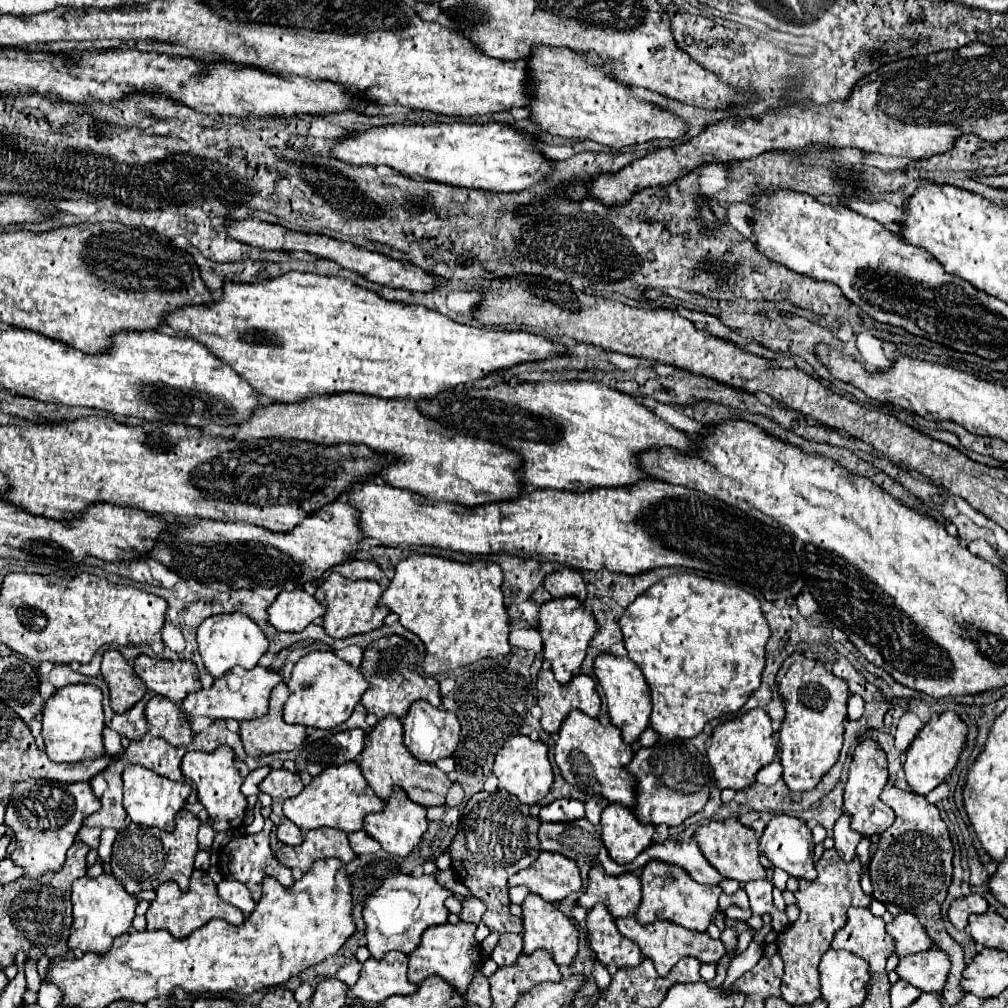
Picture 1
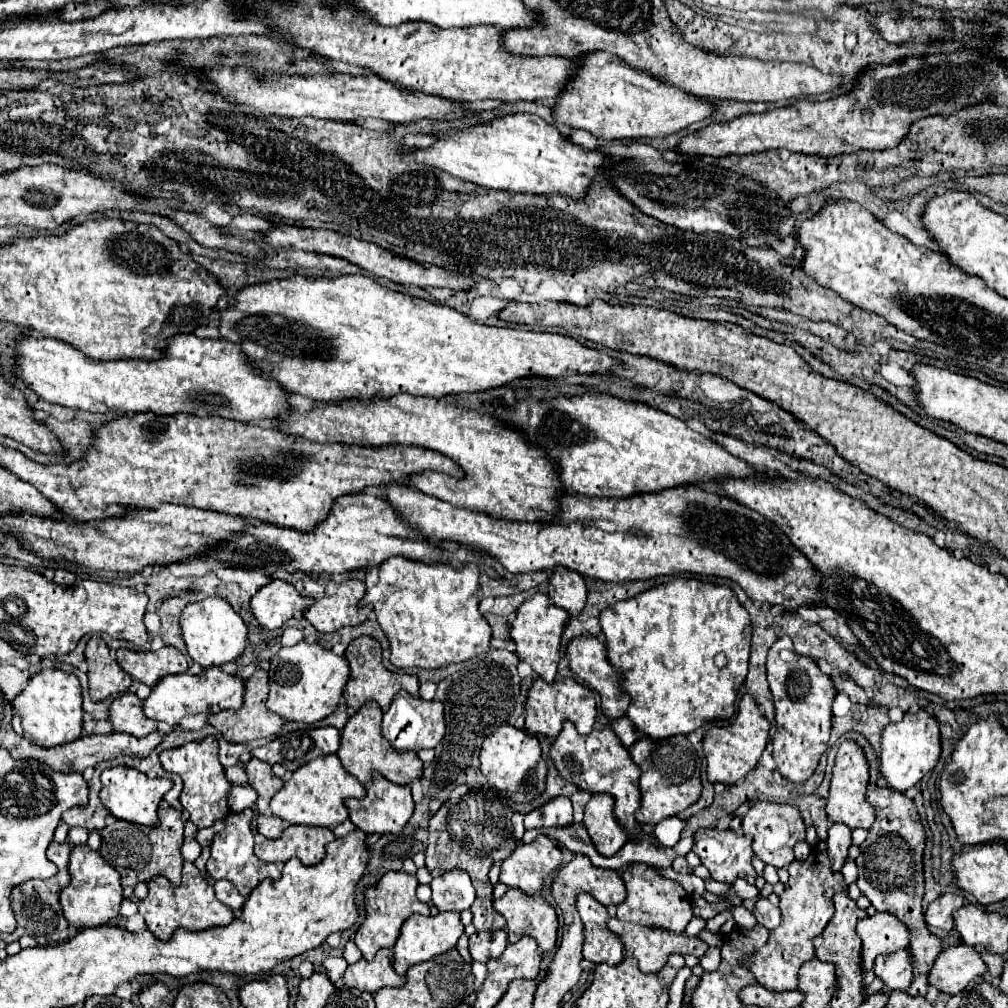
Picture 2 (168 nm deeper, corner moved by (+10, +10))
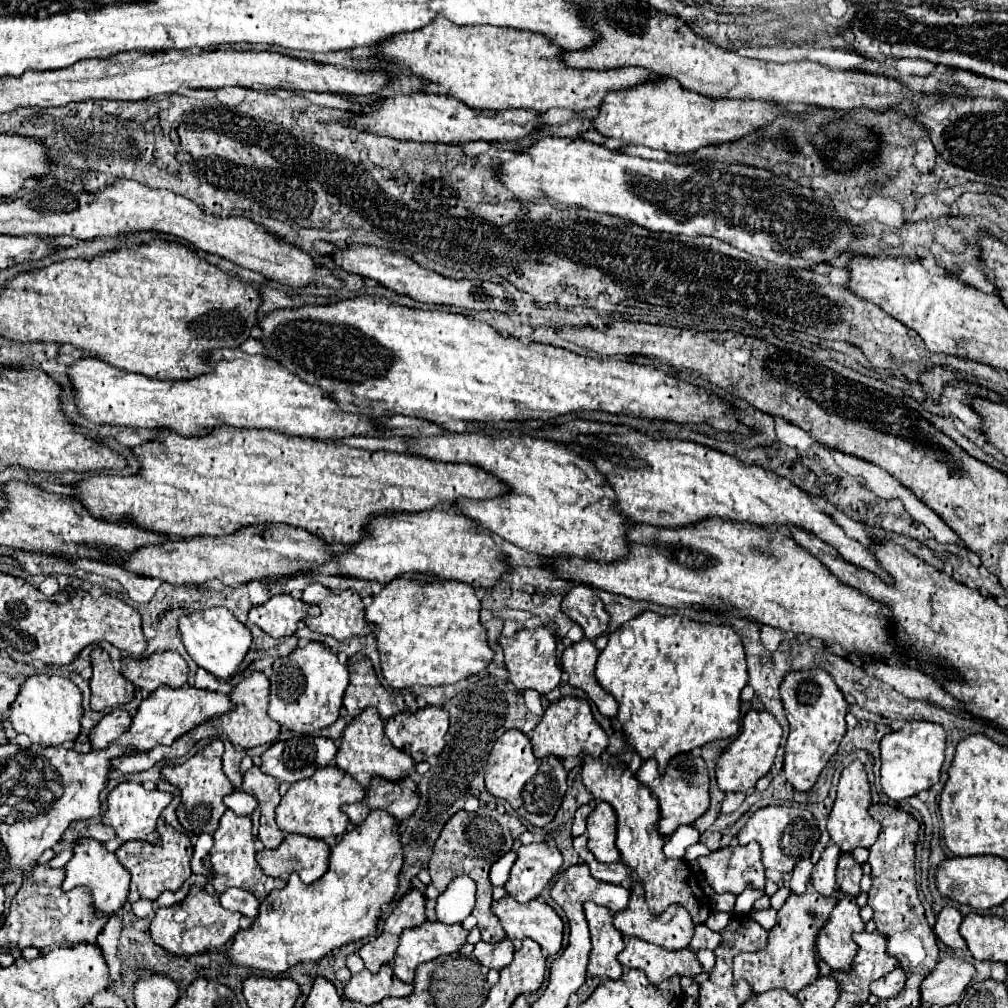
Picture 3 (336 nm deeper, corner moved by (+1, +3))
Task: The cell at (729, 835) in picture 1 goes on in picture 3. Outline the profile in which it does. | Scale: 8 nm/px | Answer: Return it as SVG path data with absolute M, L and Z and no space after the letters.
M757 842L719 848L707 856L701 856L699 866L705 880L717 894L741 894L747 886L759 890L765 886L765 868L761 864L761 848Z

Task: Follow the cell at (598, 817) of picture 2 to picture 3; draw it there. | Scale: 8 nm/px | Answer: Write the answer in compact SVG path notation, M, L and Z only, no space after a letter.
M599 802L587 818L589 848L599 862L619 862L621 854L615 846L617 840L617 816L611 804Z

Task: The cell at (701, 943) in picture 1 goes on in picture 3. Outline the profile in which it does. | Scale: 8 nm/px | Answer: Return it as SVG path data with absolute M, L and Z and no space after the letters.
M627 938L627 944L619 954L619 962L627 968L643 970L651 984L661 984L673 974L695 978L703 970L697 954L691 948L663 950L637 938Z

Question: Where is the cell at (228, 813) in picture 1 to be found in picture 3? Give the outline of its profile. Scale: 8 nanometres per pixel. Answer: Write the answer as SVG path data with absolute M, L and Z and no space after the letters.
M213 740L209 746L205 746L195 756L191 756L185 764L161 768L163 778L167 782L171 782L173 786L181 788L181 806L177 808L177 816L179 816L181 826L187 832L213 834L219 828L219 820L221 820L223 812L227 810L227 806L223 804L223 796L233 792L229 778L221 770L221 756L223 756L223 742Z

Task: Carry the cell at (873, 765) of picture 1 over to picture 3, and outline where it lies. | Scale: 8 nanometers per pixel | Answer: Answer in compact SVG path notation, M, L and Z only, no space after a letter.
M853 760L841 772L841 780L839 780L839 786L837 786L837 798L835 798L833 810L831 810L829 820L827 820L829 836L843 852L851 852L857 846L869 848L877 840L881 824L869 816L869 804L871 804L871 786L869 786L869 780L867 780L865 766L859 760Z

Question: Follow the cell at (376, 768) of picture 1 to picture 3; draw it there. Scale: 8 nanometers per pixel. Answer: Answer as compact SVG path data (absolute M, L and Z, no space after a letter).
M365 708L365 712L353 718L353 722L345 728L335 762L337 766L343 768L343 772L351 774L363 788L371 784L373 776L381 776L387 780L403 780L415 770L415 760L409 754L393 748L393 744L389 744L389 738L383 732L383 720L377 708Z

